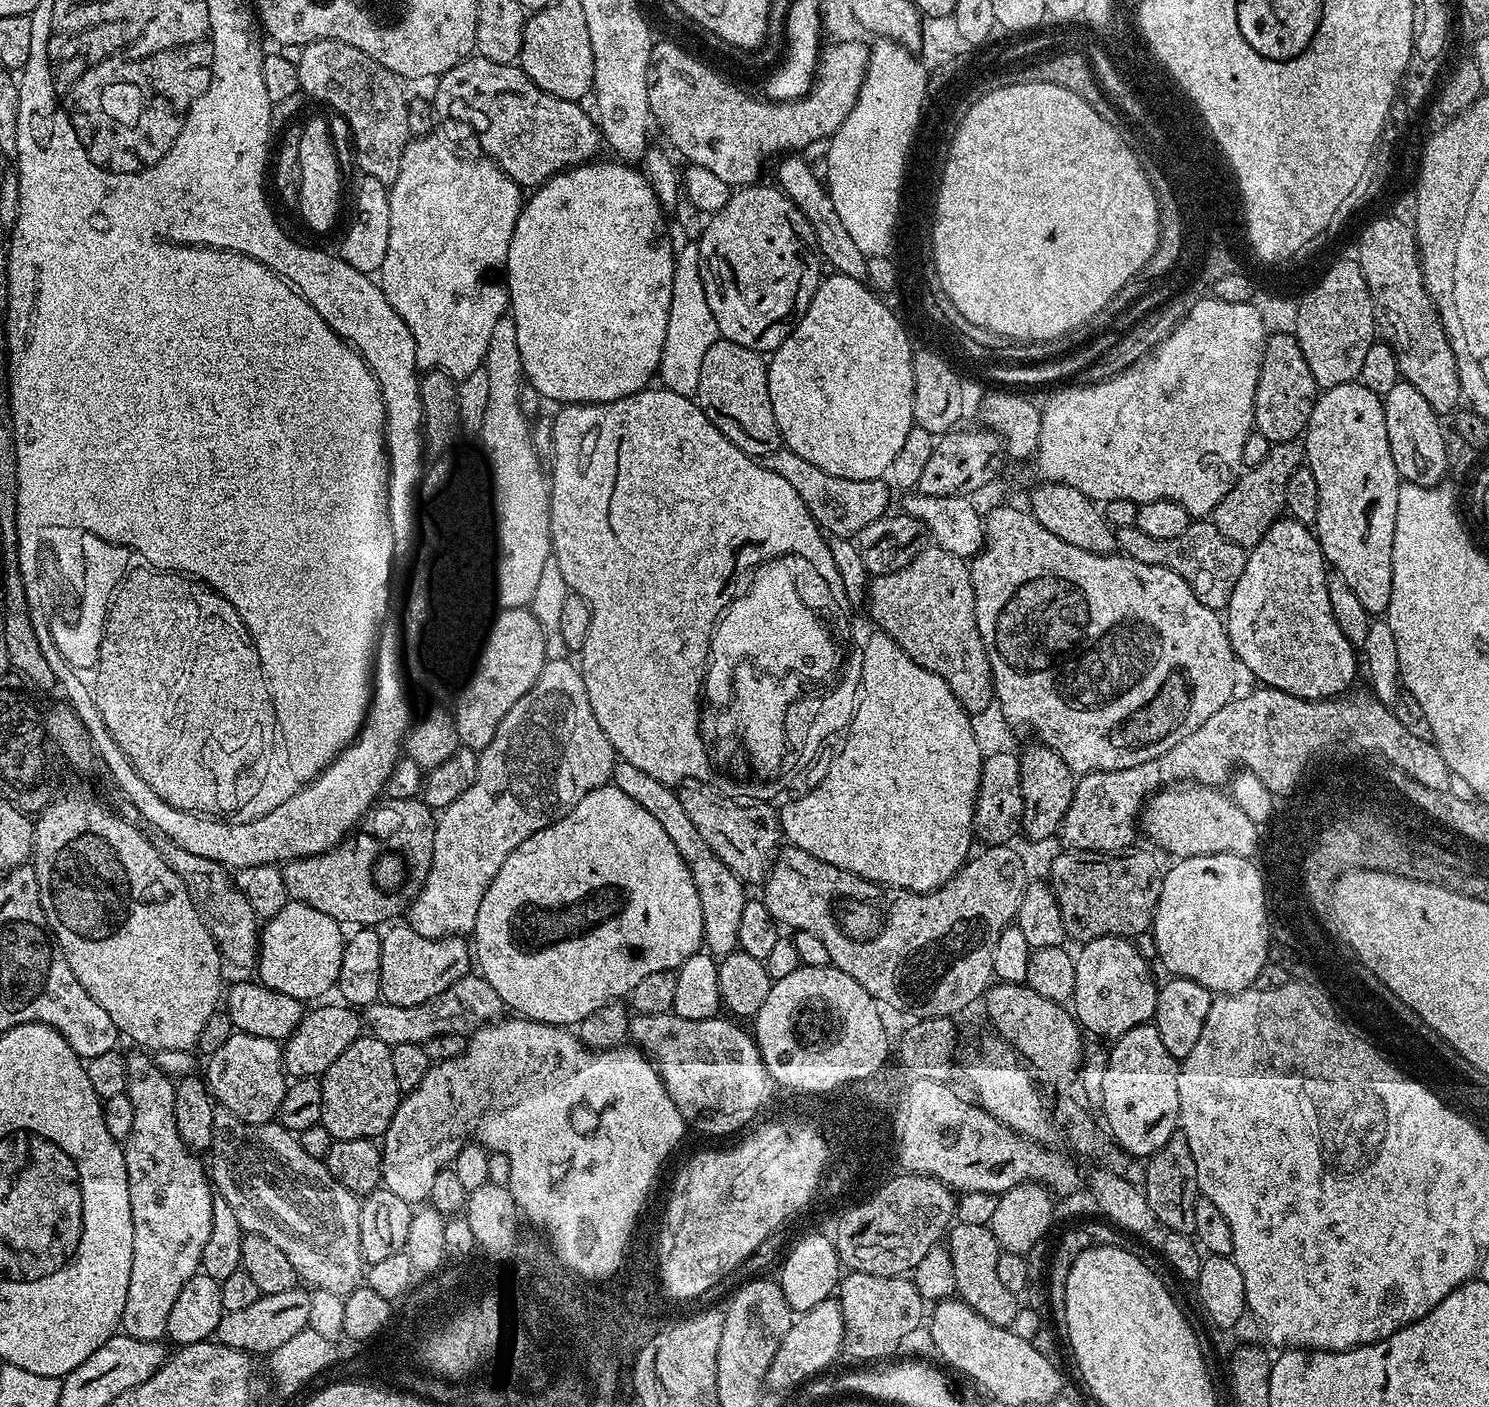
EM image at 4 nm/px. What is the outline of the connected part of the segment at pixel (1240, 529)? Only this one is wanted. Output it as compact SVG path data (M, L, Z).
M1299 439L1273 444L1266 462L1258 462L1258 466L1241 471L1236 485L1226 494L1226 498L1222 498L1222 502L1218 502L1216 511L1211 513L1211 523L1216 524L1220 533L1230 538L1230 542L1245 550L1252 549L1270 525L1281 519L1285 511L1286 482L1290 482L1290 474L1301 468L1305 460L1304 445Z

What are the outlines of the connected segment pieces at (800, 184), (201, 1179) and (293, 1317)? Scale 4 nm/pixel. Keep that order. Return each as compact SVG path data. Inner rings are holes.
M800 154L785 155L776 168L775 183L780 191L785 192L795 202L798 210L802 210L802 214L810 222L816 240L820 243L821 257L826 261L827 267L829 264L832 267L829 269L841 276L867 281L869 257L864 256L862 250L858 250L858 245L851 240L849 232L846 231L846 225L838 218L838 210L834 210L834 202L830 198L825 181L821 177L820 180L816 177L815 170L803 160L804 158Z
M136 1050L133 1056L129 1055L127 1062L127 1095L133 1104L134 1120L133 1130L128 1138L123 1141L122 1147L124 1157L126 1158L126 1174L128 1175L128 1189L130 1190L130 1214L134 1218L134 1258L130 1266L130 1290L128 1291L128 1301L124 1307L122 1332L136 1339L163 1341L166 1336L166 1318L170 1318L170 1310L174 1306L175 1300L178 1299L178 1294L182 1294L182 1286L186 1286L186 1282L190 1282L190 1278L200 1272L202 1250L206 1250L206 1242L210 1239L210 1222L214 1218L214 1206L212 1205L214 1188L210 1183L210 1176L206 1171L205 1165L204 1168L200 1165L201 1157L193 1152L192 1149L187 1148L178 1134L178 1126L174 1118L174 1094L176 1093L176 1085L173 1077L167 1076L156 1064L155 1059L153 1059L151 1055L145 1054L140 1050Z
M294 1287L282 1294L270 1294L269 1296L262 1294L258 1302L254 1302L246 1310L225 1312L216 1327L215 1339L226 1346L237 1348L240 1352L271 1354L308 1327L309 1293L300 1291L299 1287Z

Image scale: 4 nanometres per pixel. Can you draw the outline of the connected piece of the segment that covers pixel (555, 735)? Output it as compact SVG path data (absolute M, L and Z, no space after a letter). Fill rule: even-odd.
M568 658L547 661L534 686L526 695L518 698L518 702L506 714L506 718L502 718L494 742L490 742L490 746L486 746L479 753L478 778L474 782L474 786L470 790L466 790L466 794L462 794L462 798L450 802L450 806L446 806L436 816L434 854L430 862L428 877L406 913L408 927L414 929L418 934L422 934L422 938L442 940L445 936L463 937L465 934L471 933L476 927L478 906L482 906L482 894L486 894L490 882L494 882L494 874L498 874L498 870L502 870L502 862L506 862L506 858L510 858L510 854L514 850L518 850L518 846L522 846L522 842L526 842L526 838L530 838L530 834L550 826L556 820L561 820L566 814L570 814L570 810L574 810L574 806L578 806L578 802L582 802L582 798L586 798L586 794L590 794L595 788L601 788L603 784L611 781L612 770L618 763L618 757L610 746L610 738L606 738L602 726L598 726L598 718L594 718L594 710L590 710L590 698L586 698L586 682L582 678L579 667L573 661L571 664L570 661L571 659Z

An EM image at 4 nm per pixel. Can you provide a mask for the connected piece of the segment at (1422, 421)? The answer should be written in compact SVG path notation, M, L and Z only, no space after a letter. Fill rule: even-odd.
M1403 378L1392 387L1390 394L1386 394L1382 399L1386 418L1386 438L1390 442L1390 458L1394 458L1394 466L1401 481L1421 484L1427 488L1439 485L1443 481L1440 479L1448 472L1448 440L1444 437L1443 426L1440 425L1441 417L1430 406L1430 402L1426 402L1426 398L1422 398L1422 394L1418 394L1418 390L1414 390L1414 386L1410 386L1410 382Z

